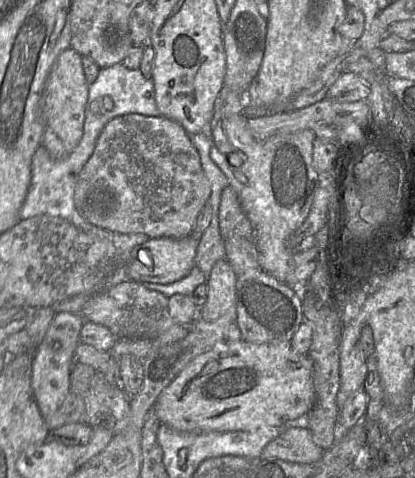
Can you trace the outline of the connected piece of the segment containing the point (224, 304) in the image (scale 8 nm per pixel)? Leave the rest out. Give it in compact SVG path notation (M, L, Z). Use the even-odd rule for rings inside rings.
M226 259L217 261L207 278L207 300L199 309L198 317L209 322L236 322L236 281L237 275L230 263Z

